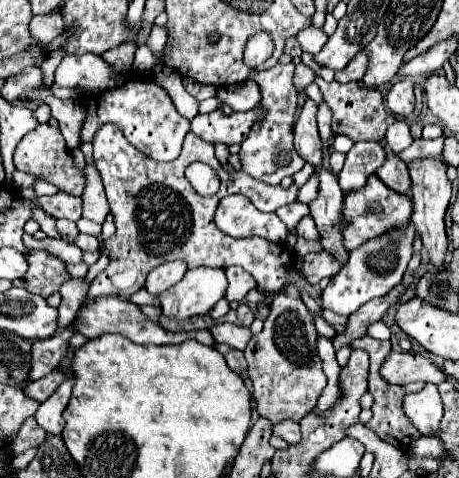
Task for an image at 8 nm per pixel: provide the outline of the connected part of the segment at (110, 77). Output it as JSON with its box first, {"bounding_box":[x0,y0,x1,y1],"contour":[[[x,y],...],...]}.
{"bounding_box":[56,54,190,160],"contour":[[[82,54],[82,56],[64,56],[56,68],[58,86],[80,88],[88,114],[82,128],[82,142],[90,142],[94,132],[102,124],[118,124],[128,142],[144,152],[152,160],[174,160],[182,150],[182,140],[190,132],[190,122],[178,114],[172,98],[164,88],[160,88],[152,76],[138,76],[138,72],[126,72],[126,76],[110,72],[110,66],[100,56]]]}

